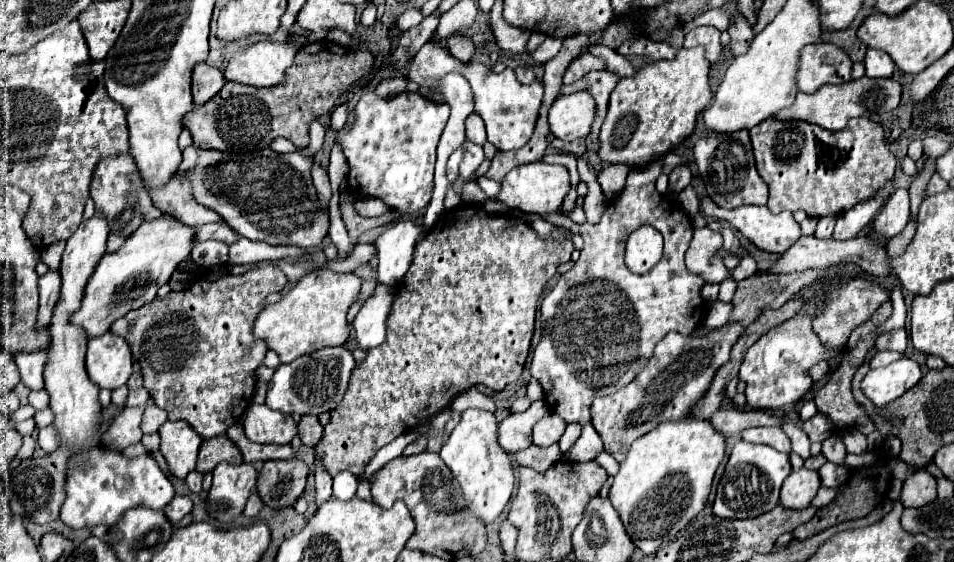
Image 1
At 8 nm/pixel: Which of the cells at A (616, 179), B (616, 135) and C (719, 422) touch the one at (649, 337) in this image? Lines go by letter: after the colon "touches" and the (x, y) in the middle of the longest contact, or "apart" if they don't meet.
A: touches (622, 188)
B: touches (646, 164)
C: apart

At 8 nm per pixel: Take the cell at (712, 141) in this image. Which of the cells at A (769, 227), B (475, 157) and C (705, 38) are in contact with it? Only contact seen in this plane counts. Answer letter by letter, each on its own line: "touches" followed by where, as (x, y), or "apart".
A: touches (733, 207)
B: apart
C: apart

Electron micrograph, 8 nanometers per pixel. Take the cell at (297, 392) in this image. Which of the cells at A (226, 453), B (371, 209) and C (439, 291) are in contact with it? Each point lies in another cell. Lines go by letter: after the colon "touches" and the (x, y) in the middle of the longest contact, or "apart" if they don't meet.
A: apart
B: apart
C: touches (347, 388)

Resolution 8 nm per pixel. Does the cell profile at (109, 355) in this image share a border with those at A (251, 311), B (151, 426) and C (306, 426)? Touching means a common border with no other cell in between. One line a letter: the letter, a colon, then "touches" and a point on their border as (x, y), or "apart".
A: touches (126, 341)
B: apart
C: apart

